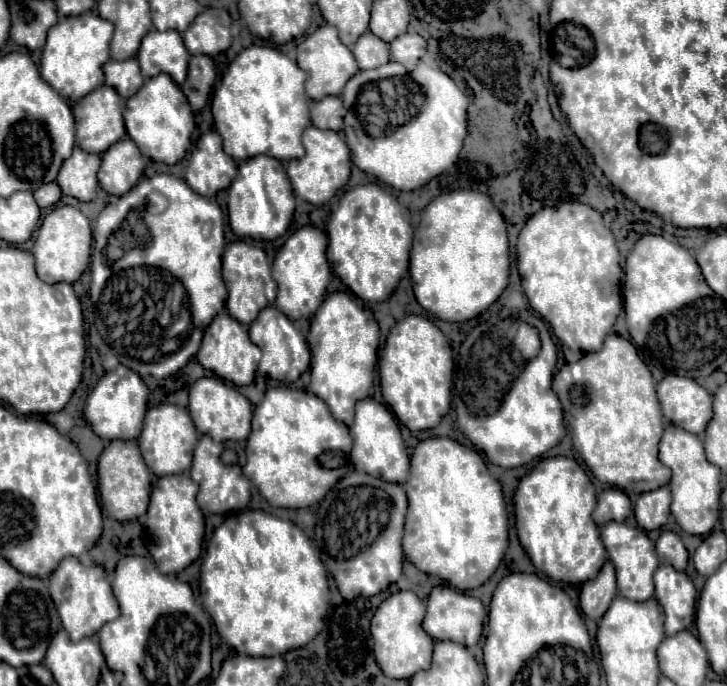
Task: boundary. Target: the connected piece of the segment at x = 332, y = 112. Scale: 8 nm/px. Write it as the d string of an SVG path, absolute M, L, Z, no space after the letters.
M326 97L326 99L320 99L318 103L314 101L310 103L310 119L312 119L312 125L318 129L340 131L344 115L346 115L346 109L340 97Z

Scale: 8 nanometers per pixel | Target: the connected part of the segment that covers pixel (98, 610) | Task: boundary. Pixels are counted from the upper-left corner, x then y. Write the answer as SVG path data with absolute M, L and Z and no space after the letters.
M70 557L56 567L54 575L50 575L48 581L50 581L50 597L58 607L60 621L68 631L70 639L92 637L94 633L100 631L102 623L108 623L110 619L116 619L120 615L118 603L110 591L106 569L102 565L86 565L78 557Z

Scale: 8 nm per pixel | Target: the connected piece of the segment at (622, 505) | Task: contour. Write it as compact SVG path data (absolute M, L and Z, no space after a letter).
M606 489L598 495L598 505L592 513L592 519L598 525L608 521L624 521L632 511L632 503L620 489Z

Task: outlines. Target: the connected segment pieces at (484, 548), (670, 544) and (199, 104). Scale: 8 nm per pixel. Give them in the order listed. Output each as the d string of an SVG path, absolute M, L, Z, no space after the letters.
M430 437L414 447L410 457L410 477L404 483L408 495L408 515L404 527L404 553L424 573L436 575L450 587L468 591L490 579L508 547L508 517L500 483L488 473L482 457L448 437Z
M664 531L658 541L656 541L656 553L660 563L672 565L678 571L684 571L688 565L688 551L682 545L682 539L672 533L672 531Z
M194 55L190 59L186 83L182 83L182 91L188 97L188 103L194 113L204 109L208 95L212 91L214 79L216 79L216 73L214 73L212 59L208 55Z

